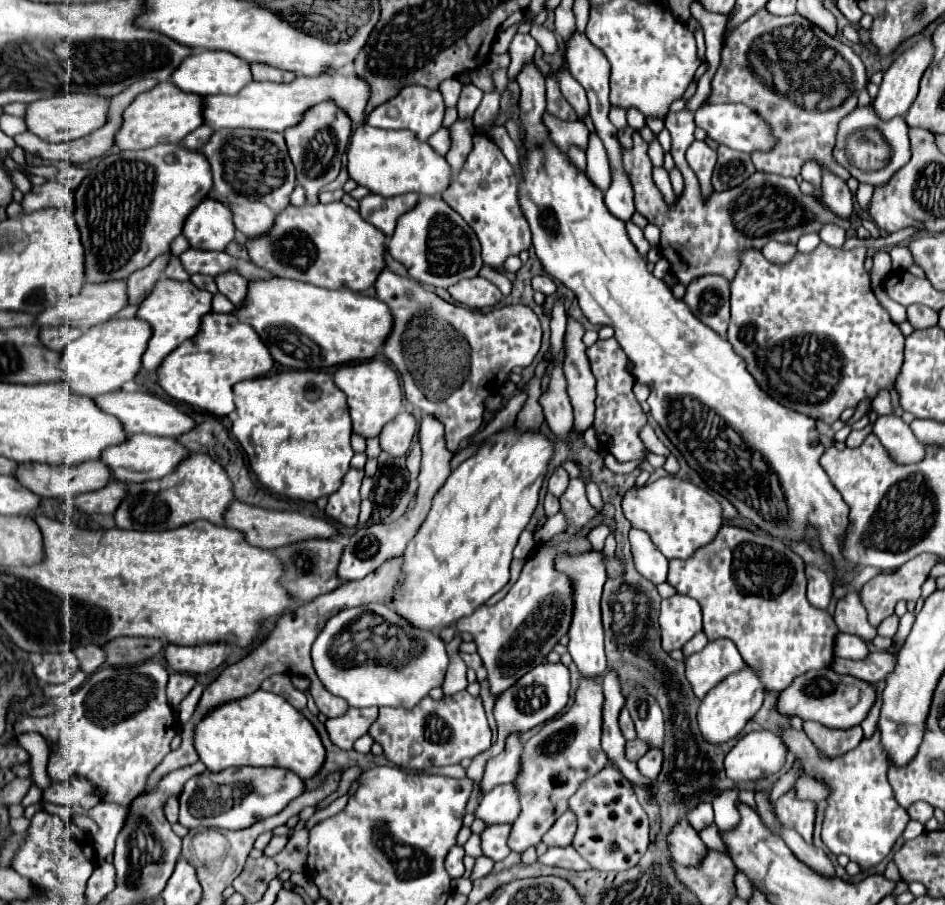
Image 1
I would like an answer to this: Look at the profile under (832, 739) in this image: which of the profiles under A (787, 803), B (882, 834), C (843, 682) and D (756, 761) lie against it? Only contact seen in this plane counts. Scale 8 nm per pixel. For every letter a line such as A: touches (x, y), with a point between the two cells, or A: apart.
A: apart
B: touches (823, 752)
C: touches (831, 727)
D: apart

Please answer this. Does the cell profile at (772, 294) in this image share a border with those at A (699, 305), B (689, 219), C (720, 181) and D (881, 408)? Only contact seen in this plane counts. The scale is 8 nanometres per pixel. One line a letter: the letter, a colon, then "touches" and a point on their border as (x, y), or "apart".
A: touches (730, 308)
B: touches (739, 259)
C: apart
D: touches (878, 392)

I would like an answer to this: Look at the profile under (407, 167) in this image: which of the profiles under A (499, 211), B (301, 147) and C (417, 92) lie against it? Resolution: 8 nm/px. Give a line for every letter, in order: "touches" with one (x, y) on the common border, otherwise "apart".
A: touches (447, 186)
B: touches (348, 142)
C: touches (396, 129)

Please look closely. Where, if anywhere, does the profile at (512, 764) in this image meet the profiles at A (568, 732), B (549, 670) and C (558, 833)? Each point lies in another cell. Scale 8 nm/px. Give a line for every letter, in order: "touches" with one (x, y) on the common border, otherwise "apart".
A: touches (519, 761)
B: touches (511, 734)
C: apart

